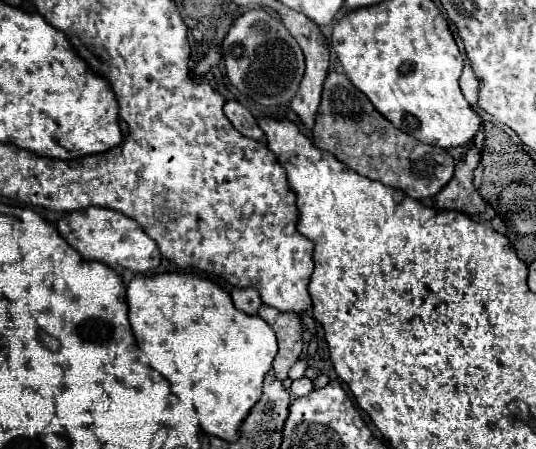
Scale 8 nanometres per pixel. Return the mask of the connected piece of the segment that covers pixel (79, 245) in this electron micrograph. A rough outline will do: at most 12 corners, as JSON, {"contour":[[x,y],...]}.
{"contour":[[112,209],[66,213],[58,231],[84,259],[134,273],[162,259],[134,219]]}

